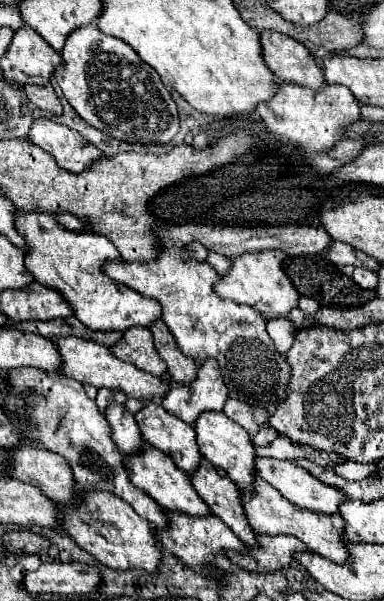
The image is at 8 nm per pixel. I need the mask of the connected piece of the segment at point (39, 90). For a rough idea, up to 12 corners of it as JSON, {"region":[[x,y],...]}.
{"region":[[26,85],[28,99],[44,111],[62,115],[62,103],[48,85]]}

